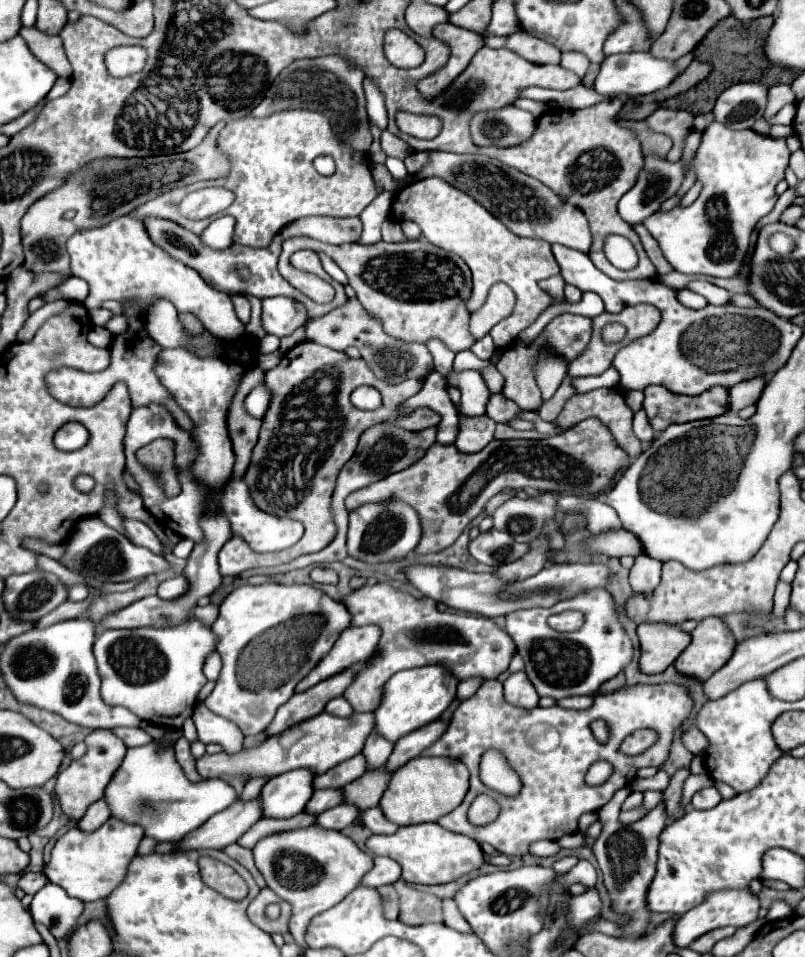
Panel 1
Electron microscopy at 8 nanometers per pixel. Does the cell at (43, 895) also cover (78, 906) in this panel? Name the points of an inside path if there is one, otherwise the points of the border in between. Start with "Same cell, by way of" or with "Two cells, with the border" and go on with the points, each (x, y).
Same cell, by way of (61, 903)

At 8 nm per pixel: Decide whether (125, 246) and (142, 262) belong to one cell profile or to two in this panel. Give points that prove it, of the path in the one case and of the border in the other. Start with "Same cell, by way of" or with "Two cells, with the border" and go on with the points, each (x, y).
Same cell, by way of (129, 261)

